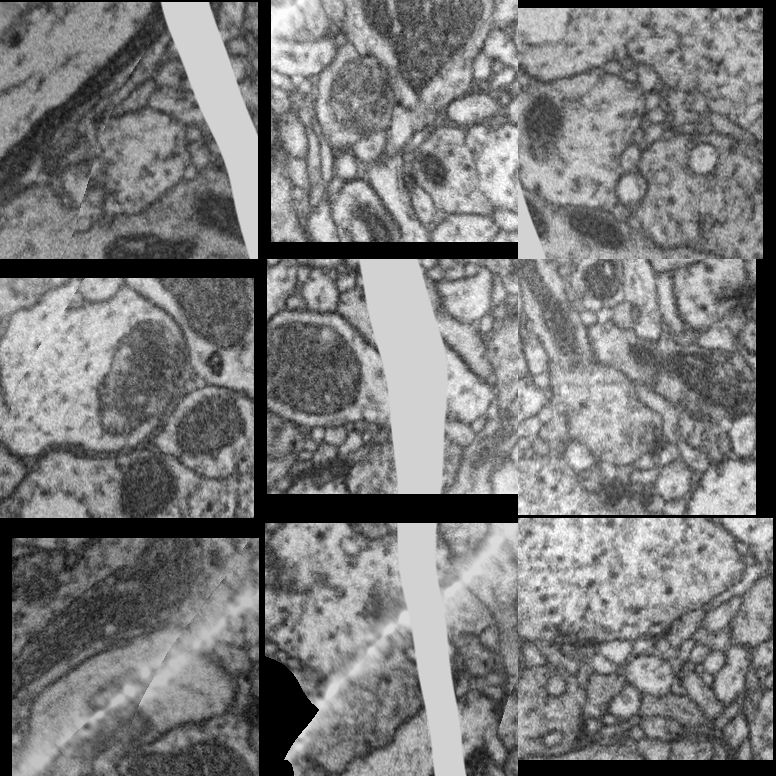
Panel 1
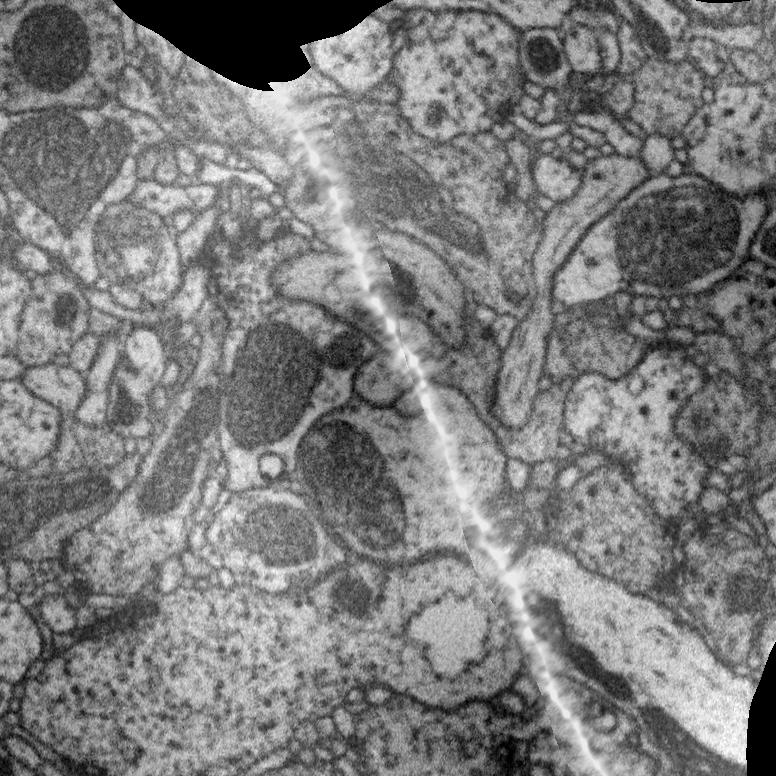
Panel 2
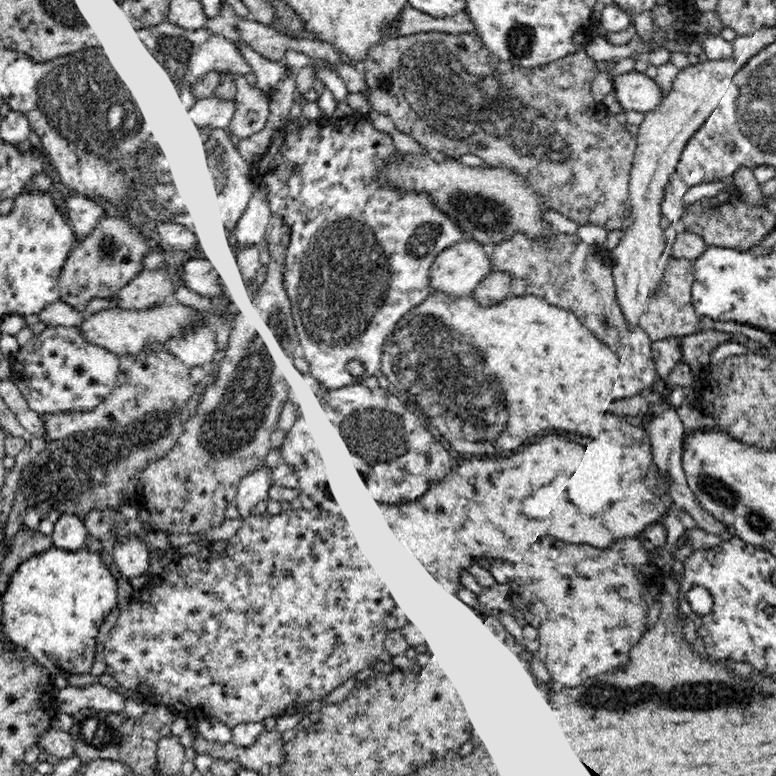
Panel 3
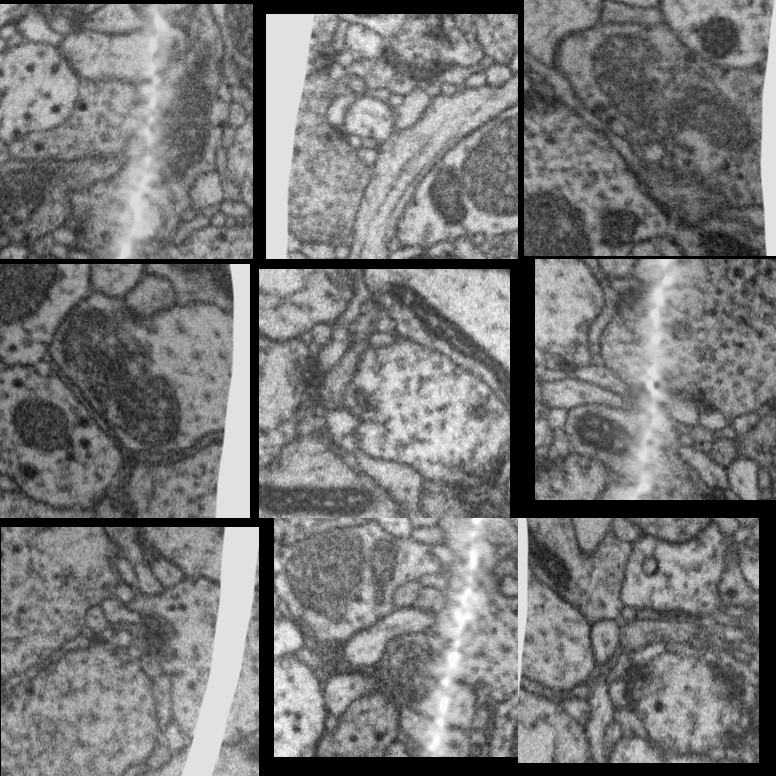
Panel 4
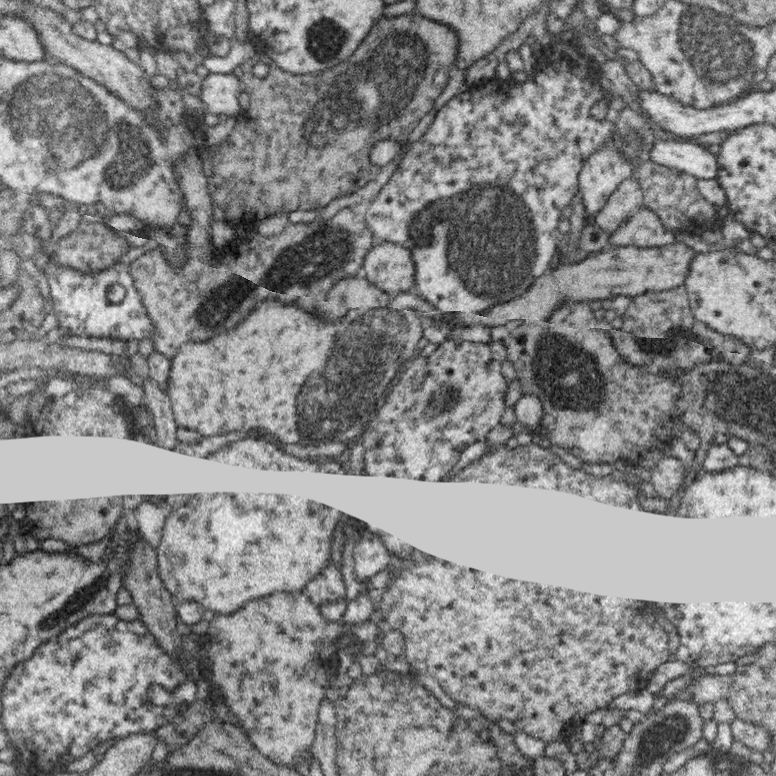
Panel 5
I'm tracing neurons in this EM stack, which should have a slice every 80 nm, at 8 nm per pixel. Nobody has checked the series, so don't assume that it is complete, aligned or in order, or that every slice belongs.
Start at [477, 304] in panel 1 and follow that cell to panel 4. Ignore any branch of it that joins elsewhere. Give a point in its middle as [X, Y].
[371, 118]

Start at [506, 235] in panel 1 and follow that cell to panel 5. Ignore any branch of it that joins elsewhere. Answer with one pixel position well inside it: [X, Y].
[735, 293]

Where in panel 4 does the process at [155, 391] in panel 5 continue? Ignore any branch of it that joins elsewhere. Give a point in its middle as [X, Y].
[602, 712]

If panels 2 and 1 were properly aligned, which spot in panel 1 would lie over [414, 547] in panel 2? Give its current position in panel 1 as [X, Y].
[84, 443]

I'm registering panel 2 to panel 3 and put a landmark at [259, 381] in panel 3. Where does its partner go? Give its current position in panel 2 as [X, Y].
[186, 459]

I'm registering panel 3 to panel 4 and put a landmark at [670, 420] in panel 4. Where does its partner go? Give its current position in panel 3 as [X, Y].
[181, 738]

